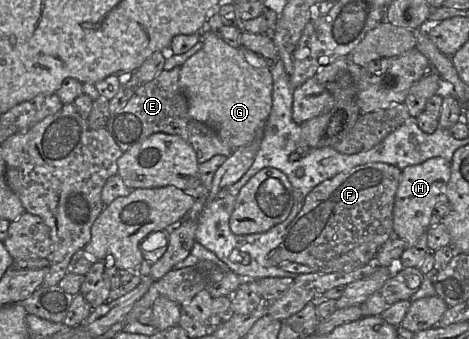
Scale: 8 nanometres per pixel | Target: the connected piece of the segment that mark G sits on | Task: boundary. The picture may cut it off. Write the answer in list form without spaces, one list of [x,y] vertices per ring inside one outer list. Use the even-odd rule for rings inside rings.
[[[206,32],[201,40],[203,43],[202,49],[191,56],[186,62],[181,66],[179,83],[180,87],[185,94],[188,101],[188,112],[191,118],[201,123],[204,123],[215,130],[220,140],[227,146],[229,146],[233,152],[238,148],[244,147],[250,144],[264,129],[265,123],[271,113],[272,108],[272,89],[273,89],[273,78],[271,75],[270,67],[255,67],[252,65],[245,55],[245,53],[240,48],[234,48],[227,44],[218,34],[214,32]]]

